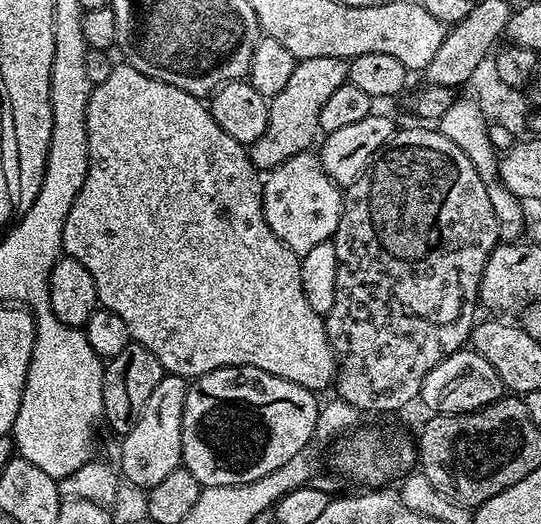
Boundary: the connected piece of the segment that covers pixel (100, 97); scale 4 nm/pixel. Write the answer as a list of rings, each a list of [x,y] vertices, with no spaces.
[[[127,62],[117,63],[110,70],[110,78],[93,87],[86,110],[86,130],[86,182],[82,182],[82,190],[78,190],[74,206],[70,206],[70,214],[66,214],[62,230],[62,248],[67,255],[82,262],[86,270],[90,270],[99,307],[117,315],[125,323],[129,337],[146,350],[150,350],[150,354],[158,358],[165,373],[195,378],[219,368],[241,368],[244,364],[249,364],[252,368],[266,370],[278,378],[286,378],[317,394],[323,393],[323,388],[327,384],[329,387],[338,375],[336,353],[332,351],[328,341],[325,317],[314,314],[310,302],[306,302],[306,290],[302,290],[300,273],[301,257],[297,256],[294,250],[290,250],[286,242],[279,240],[274,230],[270,230],[270,226],[266,226],[262,176],[252,165],[249,149],[230,138],[230,134],[226,134],[226,130],[222,130],[222,126],[214,122],[211,107],[201,97],[191,96],[186,90],[178,90],[178,86],[170,86],[166,82],[150,78],[134,70],[134,66]]]

